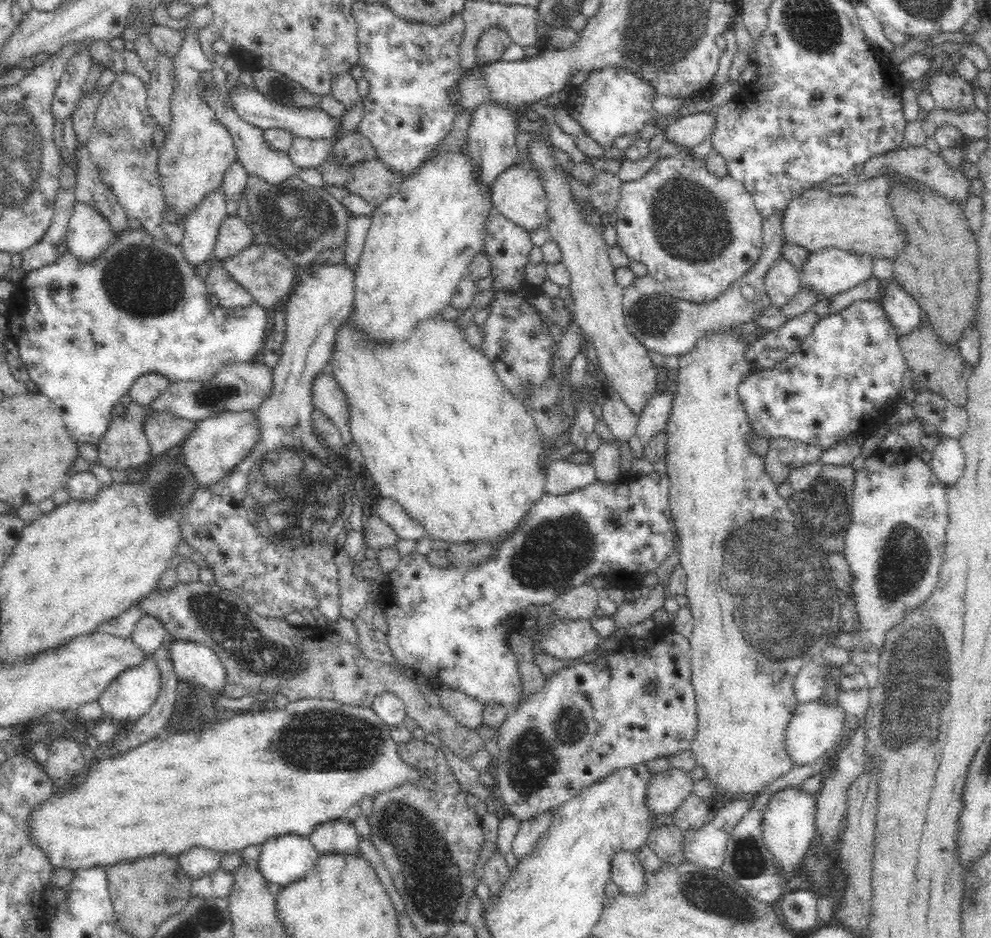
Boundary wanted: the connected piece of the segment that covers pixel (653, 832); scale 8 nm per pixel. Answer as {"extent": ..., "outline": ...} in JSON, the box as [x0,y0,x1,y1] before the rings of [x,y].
{"extent":[647,821,682,863],"outline":[[[659,821],[650,828],[647,845],[666,863],[682,863],[682,832],[673,822]]]}

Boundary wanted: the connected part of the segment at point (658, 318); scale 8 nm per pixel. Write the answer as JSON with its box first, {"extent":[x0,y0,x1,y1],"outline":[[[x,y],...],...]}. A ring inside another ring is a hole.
{"extent":[622,208,786,357],"outline":[[[786,208],[776,210],[768,218],[763,218],[763,249],[753,269],[739,278],[732,288],[725,290],[710,302],[695,303],[674,298],[666,292],[661,283],[649,275],[634,278],[634,284],[622,290],[622,313],[630,334],[634,335],[648,351],[652,350],[665,357],[680,357],[689,353],[697,345],[697,340],[706,335],[726,332],[738,324],[751,322],[756,310],[771,306],[764,289],[764,274],[770,268],[770,264],[781,256],[785,210]],[[744,286],[750,286],[754,290],[754,296],[750,300],[742,294]]]}

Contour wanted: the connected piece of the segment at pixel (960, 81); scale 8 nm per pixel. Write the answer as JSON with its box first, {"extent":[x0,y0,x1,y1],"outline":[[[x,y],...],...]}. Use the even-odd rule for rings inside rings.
{"extent":[922,71,974,113],"outline":[[[957,71],[954,74],[940,74],[940,76],[922,76],[922,83],[928,82],[928,90],[935,106],[943,111],[954,111],[954,113],[974,112],[973,84],[966,81]]]}

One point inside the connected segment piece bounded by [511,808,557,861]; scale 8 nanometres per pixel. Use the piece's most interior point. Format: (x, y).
(529, 832)

